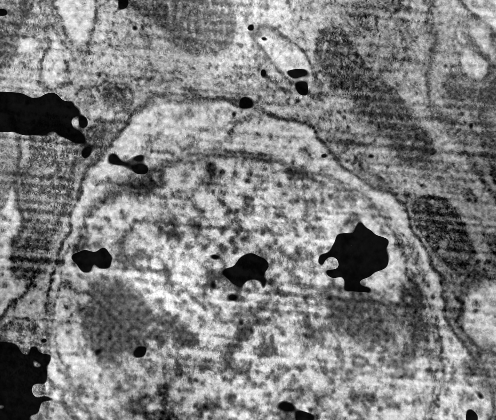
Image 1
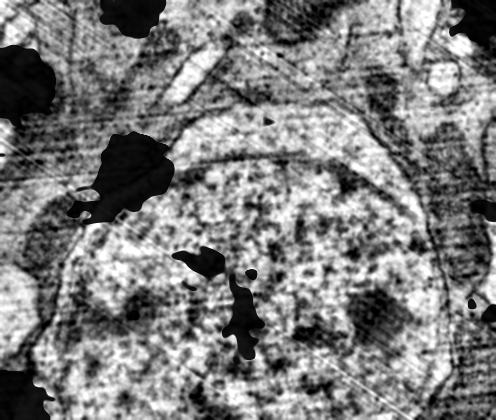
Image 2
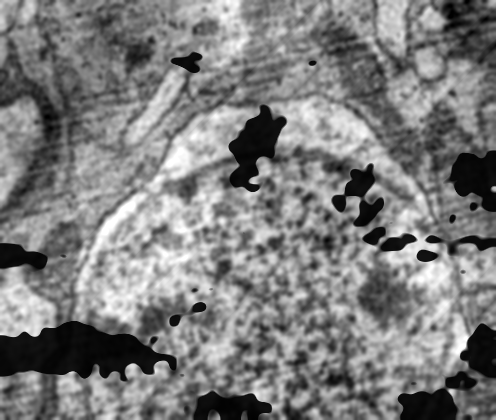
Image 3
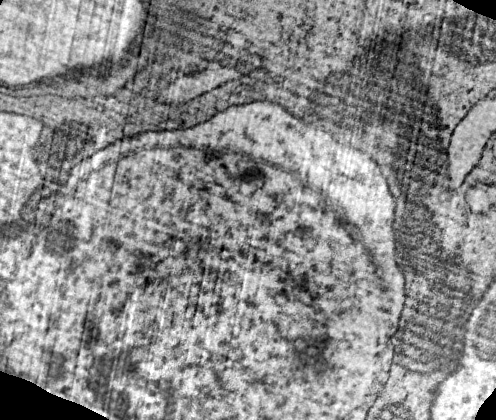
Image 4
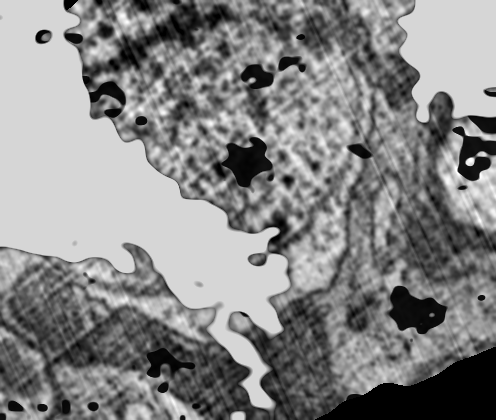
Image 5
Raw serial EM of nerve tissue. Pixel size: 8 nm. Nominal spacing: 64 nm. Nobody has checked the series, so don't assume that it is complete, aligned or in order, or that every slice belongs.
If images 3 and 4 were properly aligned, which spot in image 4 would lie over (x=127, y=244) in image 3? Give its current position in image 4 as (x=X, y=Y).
(x=129, y=170)

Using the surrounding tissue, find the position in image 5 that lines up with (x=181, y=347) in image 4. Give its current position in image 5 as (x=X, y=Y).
(x=162, y=83)

